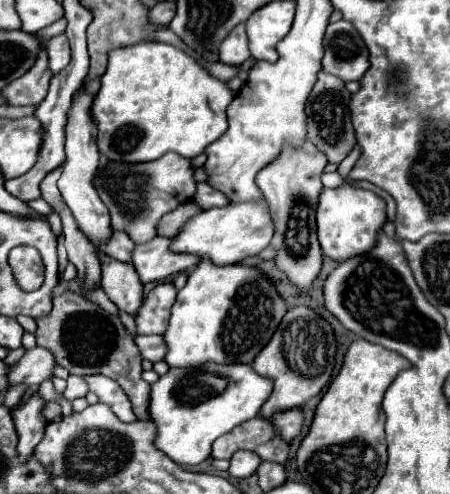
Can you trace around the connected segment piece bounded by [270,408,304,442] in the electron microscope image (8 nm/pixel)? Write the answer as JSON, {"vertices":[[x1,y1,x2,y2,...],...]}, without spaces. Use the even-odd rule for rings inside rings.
{"vertices":[[294,408,292,412,280,412,280,416,270,420,272,424,276,424,276,428,280,428,280,432,284,432,284,440,292,442,294,436,300,434,304,416,302,416,302,408]]}

